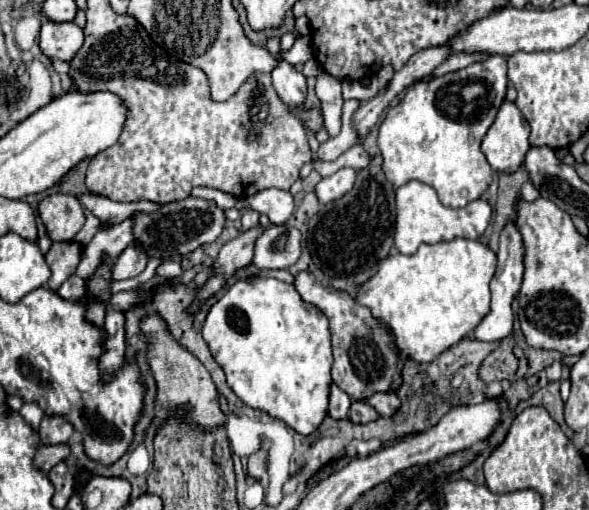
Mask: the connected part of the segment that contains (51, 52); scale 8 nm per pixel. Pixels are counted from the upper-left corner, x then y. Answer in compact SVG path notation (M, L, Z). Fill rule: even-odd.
M45 22L41 26L41 50L49 58L61 58L67 60L77 54L81 48L81 42L85 40L83 30L75 22Z

